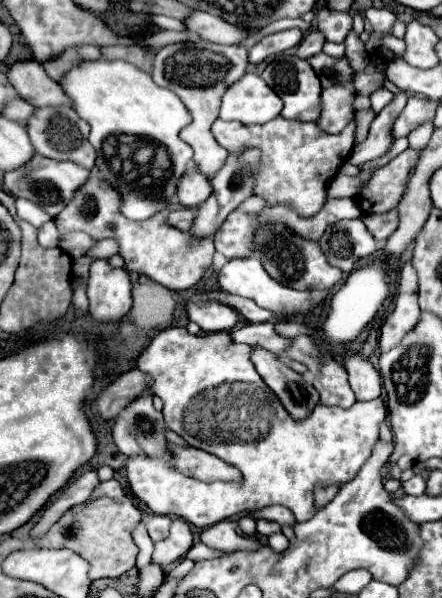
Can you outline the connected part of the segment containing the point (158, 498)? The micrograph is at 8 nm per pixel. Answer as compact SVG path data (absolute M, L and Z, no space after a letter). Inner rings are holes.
M184 327L164 329L160 335L152 339L152 343L140 353L136 361L136 369L140 369L148 377L148 387L154 395L164 401L164 421L170 425L174 433L178 433L190 447L204 449L230 465L236 465L242 471L242 483L216 482L205 484L197 479L187 477L169 468L168 462L148 456L126 457L126 475L130 481L132 493L148 505L152 513L158 515L176 515L196 527L210 527L218 521L229 517L262 509L268 505L284 505L288 507L297 522L305 522L314 517L314 495L312 489L322 485L338 485L354 477L358 469L364 465L372 447L378 439L378 427L386 419L386 407L382 399L372 399L366 403L354 403L350 409L340 407L324 407L316 405L314 413L304 421L294 421L286 409L280 405L278 397L268 389L262 377L256 373L250 361L252 347L250 345L234 345L228 333L206 333L206 335L190 335ZM256 435L264 435L262 439L254 439ZM214 439L224 441L246 441L246 443L210 443Z

